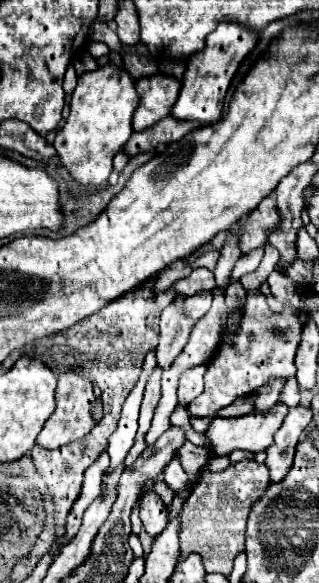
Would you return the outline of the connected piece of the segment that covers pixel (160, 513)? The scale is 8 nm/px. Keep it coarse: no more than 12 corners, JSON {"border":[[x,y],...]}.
{"border":[[150,490],[142,496],[142,526],[150,536],[168,526],[168,506]]}

